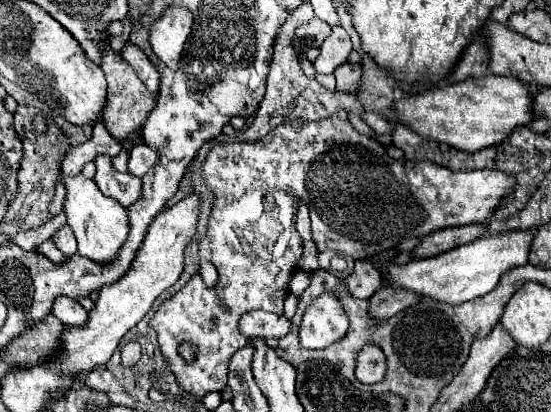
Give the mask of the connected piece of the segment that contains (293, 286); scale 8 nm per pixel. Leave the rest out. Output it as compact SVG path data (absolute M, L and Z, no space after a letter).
M295 271L289 282L289 292L296 297L301 295L310 283L310 273Z

